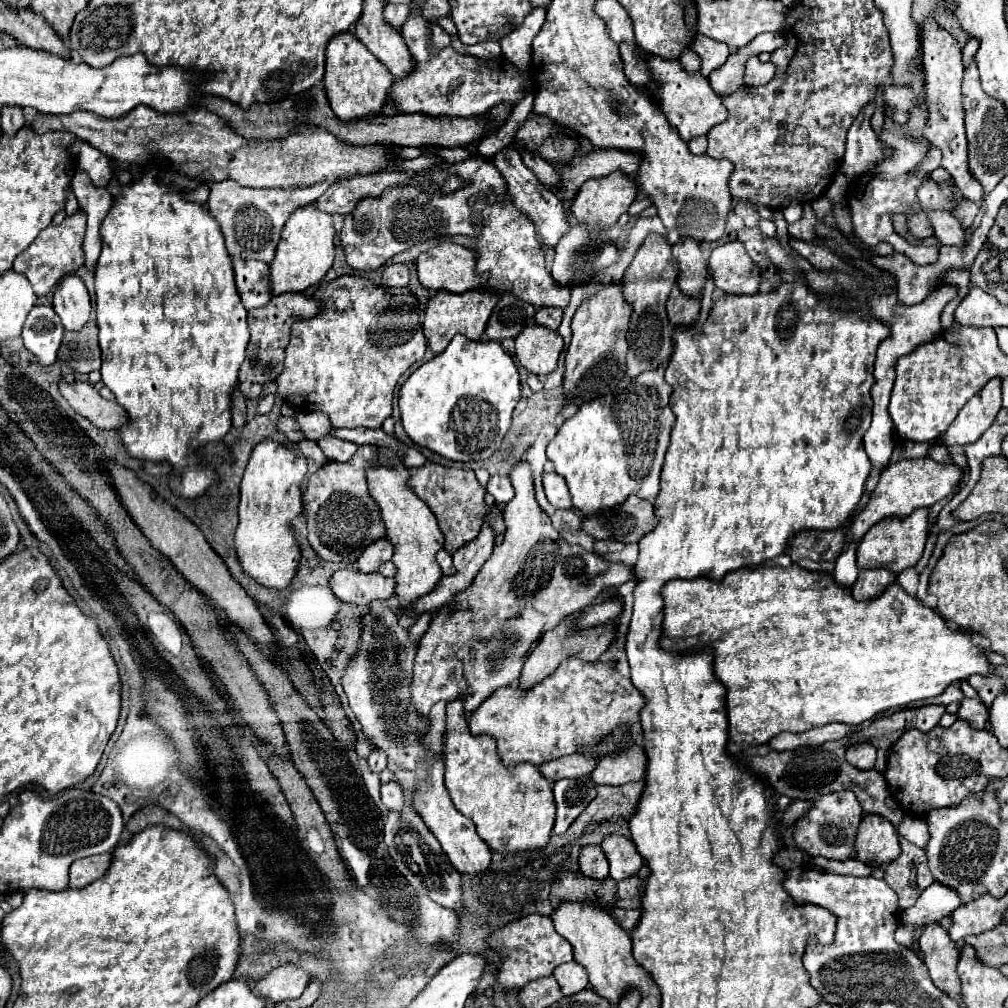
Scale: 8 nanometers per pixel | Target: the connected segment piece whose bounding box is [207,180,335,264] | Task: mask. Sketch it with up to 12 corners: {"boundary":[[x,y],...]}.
{"boundary":[[211,184],[207,208],[231,256],[269,264],[309,188]]}

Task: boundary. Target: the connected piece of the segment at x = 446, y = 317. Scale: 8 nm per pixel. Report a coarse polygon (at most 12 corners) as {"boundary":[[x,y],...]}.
{"boundary":[[489,290],[435,292],[425,338],[441,354],[455,334],[481,340],[497,304]]}

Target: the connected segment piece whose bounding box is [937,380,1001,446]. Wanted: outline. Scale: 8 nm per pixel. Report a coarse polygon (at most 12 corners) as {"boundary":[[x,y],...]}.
{"boundary":[[991,380],[937,438],[965,446],[981,438],[1001,410],[1001,380]]}

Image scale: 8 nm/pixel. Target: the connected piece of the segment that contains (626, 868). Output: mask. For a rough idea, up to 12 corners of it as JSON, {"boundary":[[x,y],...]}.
{"boundary":[[623,836],[601,844],[615,882],[627,880],[643,866],[635,844]]}

